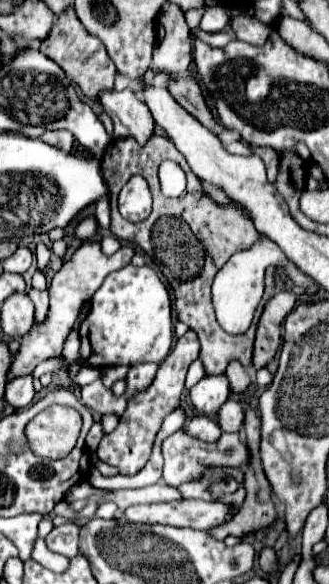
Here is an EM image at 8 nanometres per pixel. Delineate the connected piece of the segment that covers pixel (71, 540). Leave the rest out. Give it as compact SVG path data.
M73 521L63 523L61 527L55 527L47 537L47 547L55 553L61 553L65 557L75 557L79 553L79 527Z

